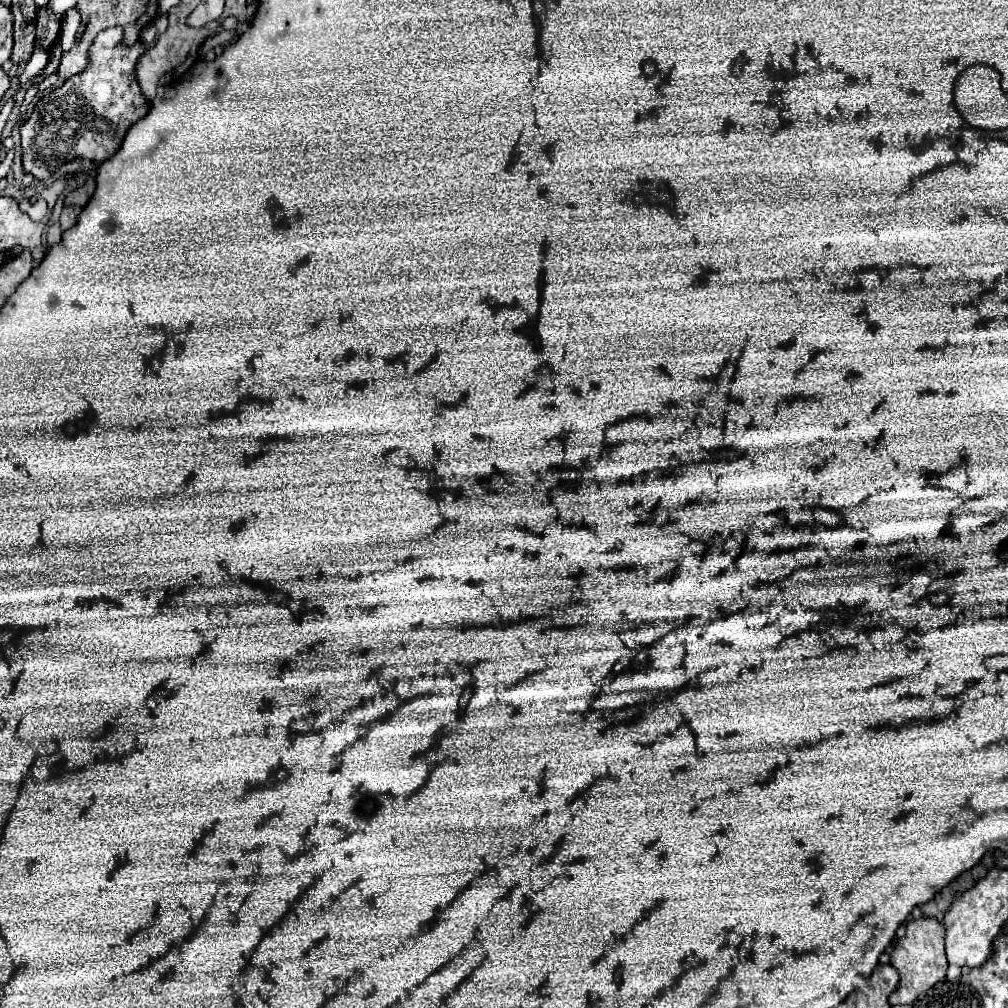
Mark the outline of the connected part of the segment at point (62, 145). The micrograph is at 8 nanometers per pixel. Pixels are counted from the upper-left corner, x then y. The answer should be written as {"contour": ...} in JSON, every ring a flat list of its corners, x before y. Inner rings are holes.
{"contour":[[122,29,98,33,88,49,90,63,86,69,46,93,50,97,50,107,44,101,34,105,30,117,20,127,24,173,46,181,58,167,76,157,106,161,120,149,128,129,150,111,150,103,138,87,134,67,146,47,140,41,136,45,124,45,122,37],[76,109,78,117,68,117,68,113]]}

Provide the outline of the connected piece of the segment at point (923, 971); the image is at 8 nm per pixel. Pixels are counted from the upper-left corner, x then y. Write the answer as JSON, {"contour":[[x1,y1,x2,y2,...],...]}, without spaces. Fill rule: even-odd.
{"contour":[[920,917,916,921,906,923,904,937,900,937,892,949,892,965,898,969,902,981,900,981,900,987,890,997,890,1005,912,1003,922,991,928,991,930,987,942,981,948,981,946,978,948,959,944,953,944,935,946,935,946,929,942,921,934,917]]}

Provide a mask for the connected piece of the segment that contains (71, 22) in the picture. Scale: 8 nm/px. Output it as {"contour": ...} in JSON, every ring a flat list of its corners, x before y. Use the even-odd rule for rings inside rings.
{"contour":[[70,9,66,15,64,15,64,21,62,21,62,31,60,31,60,43,62,43,62,49,68,51,72,47,72,41,76,37,76,31,78,31,78,25,80,25,80,13,76,9]]}

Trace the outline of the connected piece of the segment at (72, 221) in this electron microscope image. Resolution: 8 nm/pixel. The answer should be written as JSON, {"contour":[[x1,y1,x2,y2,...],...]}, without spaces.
{"contour":[[66,205,66,207,62,209,60,225,62,225,62,229,64,229,64,231,66,231,66,229,70,229,72,225,76,225,80,211,82,211,82,207,74,207,74,205]]}

